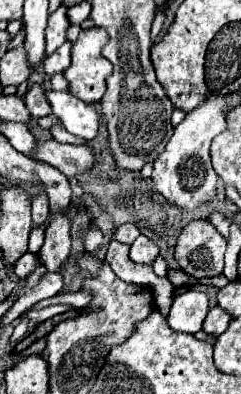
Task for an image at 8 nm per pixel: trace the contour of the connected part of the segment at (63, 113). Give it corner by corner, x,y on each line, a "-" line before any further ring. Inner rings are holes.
43,78
41,86
45,90
47,102
51,104
51,114
67,132
83,140
91,140
97,136
101,118
93,104
85,104
69,92
55,92
47,78

